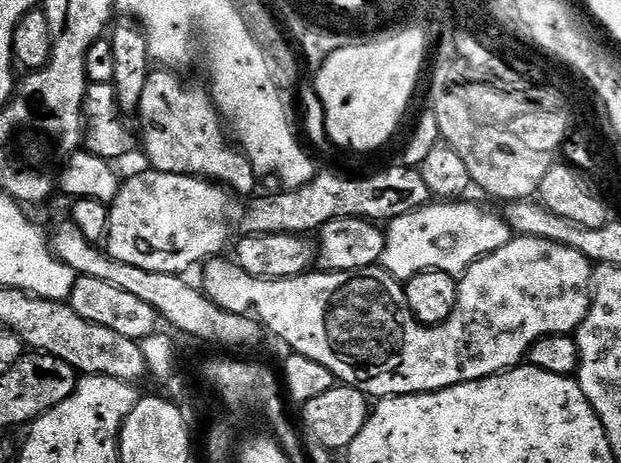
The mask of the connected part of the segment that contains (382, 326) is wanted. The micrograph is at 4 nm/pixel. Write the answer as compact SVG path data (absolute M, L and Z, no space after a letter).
M522 236L512 237L511 242L497 248L497 252L486 254L484 258L478 258L462 274L458 279L459 303L456 304L449 320L439 326L424 326L423 323L415 319L415 313L409 308L404 283L398 282L392 274L388 274L382 268L350 270L349 272L314 272L315 274L304 272L292 278L258 278L257 276L249 276L249 272L242 270L238 262L234 260L226 262L225 259L226 257L223 256L212 258L202 267L203 282L201 281L201 289L212 302L216 302L222 310L228 310L234 314L254 315L268 335L276 334L285 345L291 346L287 348L290 348L294 353L309 356L309 360L317 360L317 364L325 364L325 368L329 368L329 372L333 372L335 379L342 385L357 388L361 393L375 400L397 397L402 394L428 394L434 390L444 390L462 382L476 382L494 374L501 374L505 370L513 370L530 355L533 344L537 344L537 340L554 334L574 335L585 320L593 297L593 264L588 258L581 256L581 252L577 252L577 248L569 248L565 244L557 244L553 240Z

